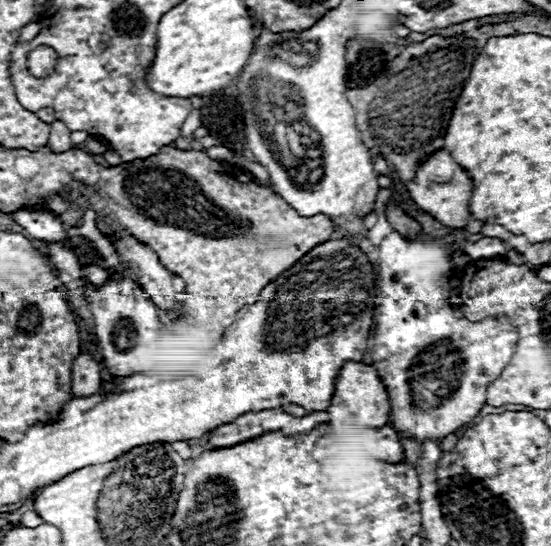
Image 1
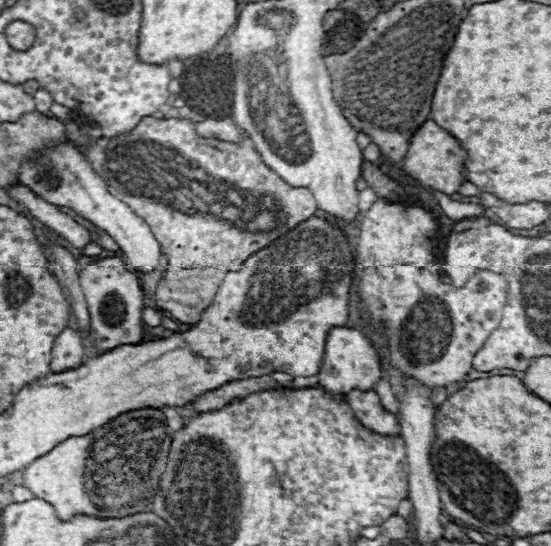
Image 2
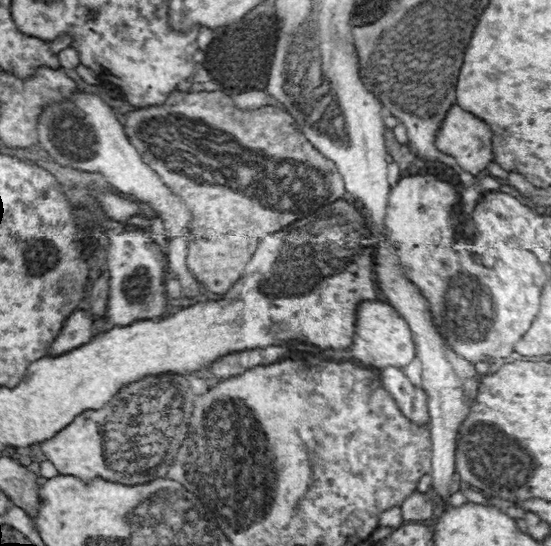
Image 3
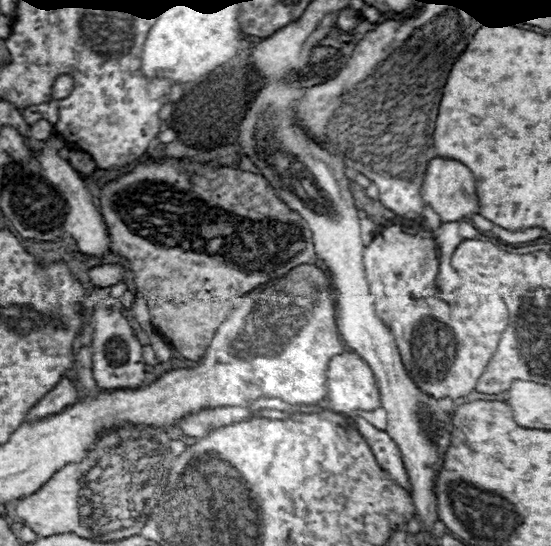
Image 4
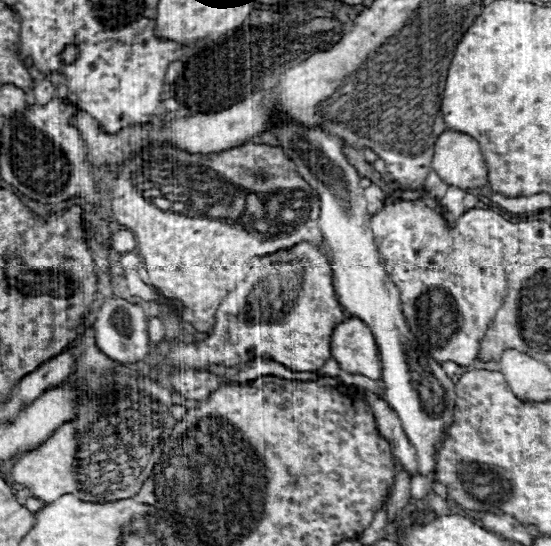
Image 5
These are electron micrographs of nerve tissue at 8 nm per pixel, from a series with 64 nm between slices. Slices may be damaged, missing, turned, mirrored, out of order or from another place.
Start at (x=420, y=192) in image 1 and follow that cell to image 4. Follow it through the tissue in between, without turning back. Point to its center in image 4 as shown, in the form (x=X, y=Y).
(x=449, y=188)

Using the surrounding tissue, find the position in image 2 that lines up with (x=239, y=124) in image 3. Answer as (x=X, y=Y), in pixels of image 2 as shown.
(x=209, y=151)

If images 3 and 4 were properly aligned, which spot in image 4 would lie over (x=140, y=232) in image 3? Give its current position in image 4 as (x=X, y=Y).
(x=108, y=296)

